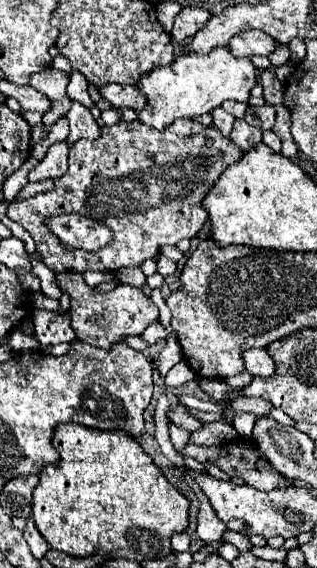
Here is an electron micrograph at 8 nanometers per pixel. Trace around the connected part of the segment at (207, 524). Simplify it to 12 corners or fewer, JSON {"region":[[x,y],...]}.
{"region":[[194,482],[200,500],[198,536],[206,542],[222,540],[226,526],[218,520],[206,496]]}

